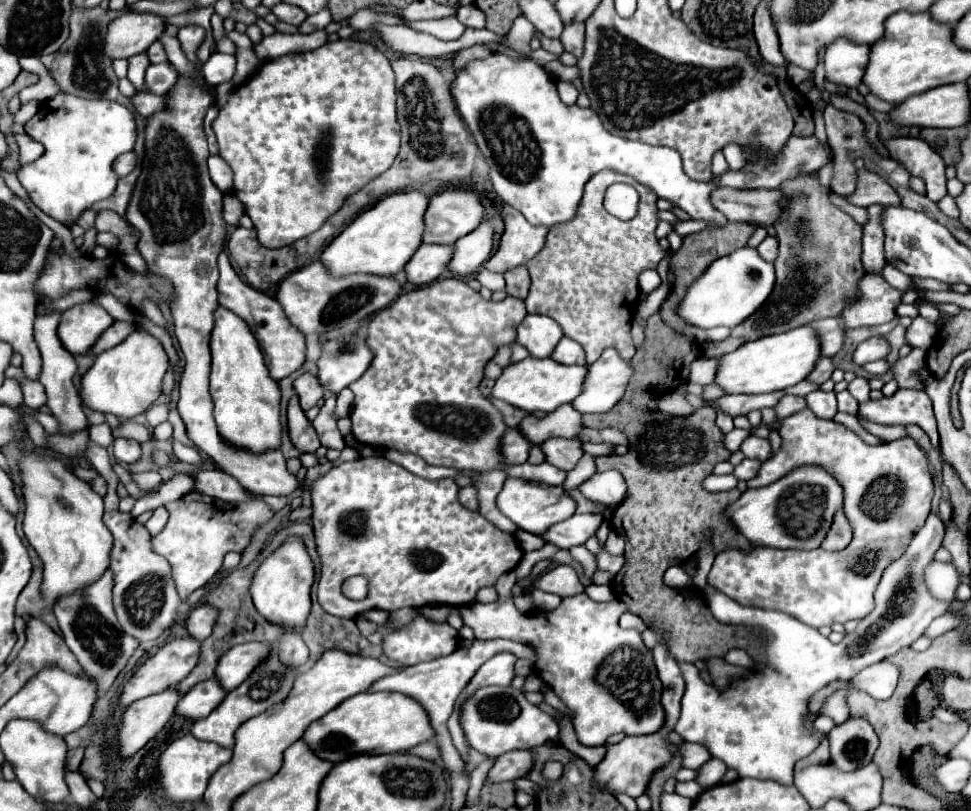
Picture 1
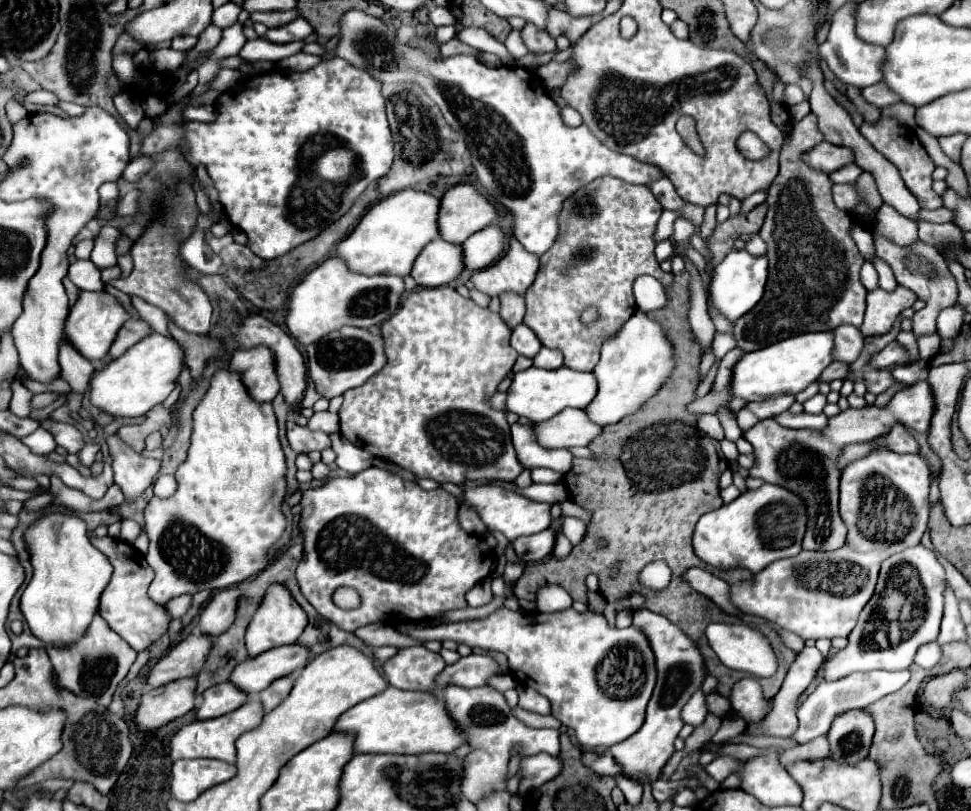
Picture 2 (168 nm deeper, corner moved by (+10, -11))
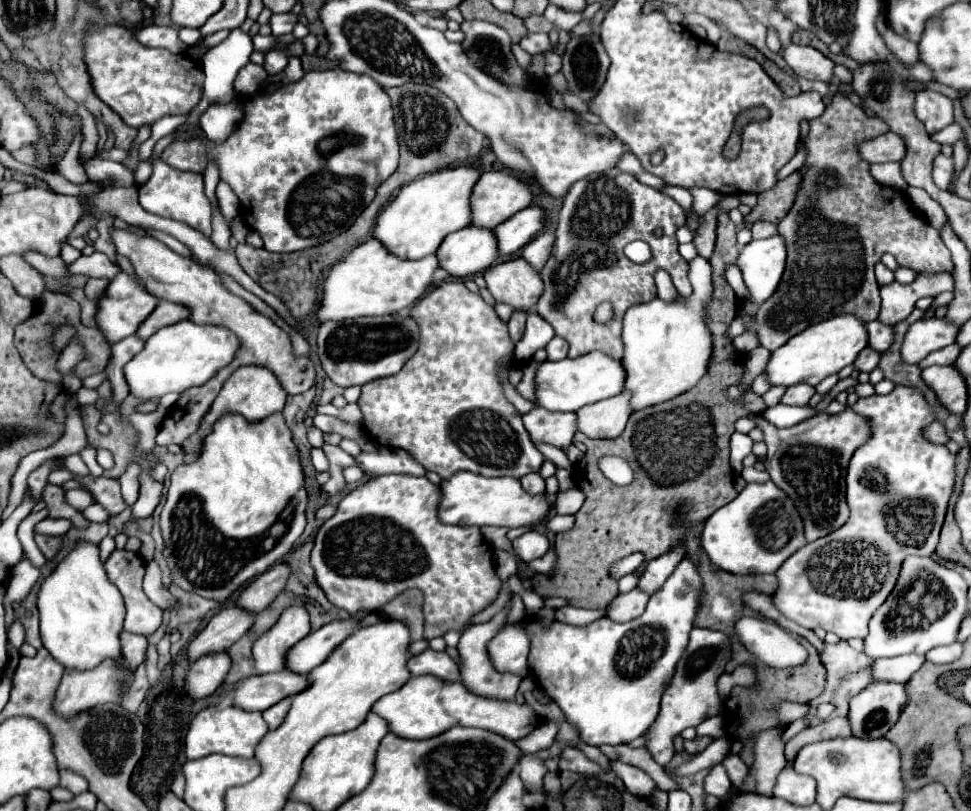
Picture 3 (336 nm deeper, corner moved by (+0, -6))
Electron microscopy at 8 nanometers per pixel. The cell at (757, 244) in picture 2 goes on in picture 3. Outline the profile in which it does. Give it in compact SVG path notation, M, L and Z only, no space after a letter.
M755 222L751 232L753 232L753 238L771 238L777 234L777 226L771 222Z

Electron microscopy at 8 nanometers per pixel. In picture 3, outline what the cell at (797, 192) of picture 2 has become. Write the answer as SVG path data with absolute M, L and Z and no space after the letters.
M839 92L833 96L831 104L827 104L825 112L809 122L809 134L799 144L799 150L807 154L807 160L799 170L801 184L791 210L777 224L777 232L783 236L787 248L785 272L775 294L765 300L755 314L759 344L767 350L773 352L783 346L791 336L839 314L855 314L863 322L875 320L879 314L881 296L873 268L885 252L893 254L899 266L911 268L917 274L953 272L951 252L943 244L939 230L935 230L927 218L915 218L915 214L907 210L909 198L905 198L903 192L875 182L869 174L869 162L863 162L863 158L859 158L855 150L861 140L879 136L887 130L887 124L883 124L879 118L869 118L859 106L855 106L847 96Z

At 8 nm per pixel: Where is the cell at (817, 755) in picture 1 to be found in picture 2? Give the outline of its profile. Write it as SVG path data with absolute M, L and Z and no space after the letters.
M821 735L821 737L811 739L809 743L781 751L781 763L789 765L789 763L799 761L799 759L823 759L827 755L829 755L829 741L825 735Z

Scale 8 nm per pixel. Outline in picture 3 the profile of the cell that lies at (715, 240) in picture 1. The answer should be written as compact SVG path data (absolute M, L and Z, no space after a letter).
M795 172L787 176L783 182L777 182L771 190L759 194L755 208L743 218L743 224L749 224L749 222L753 224L757 220L777 224L783 218L783 214L787 214L787 208L791 208L797 188L799 188L799 174Z

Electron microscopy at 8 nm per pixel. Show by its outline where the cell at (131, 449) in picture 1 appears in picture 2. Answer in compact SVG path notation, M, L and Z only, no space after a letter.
M119 435L107 437L109 451L113 455L113 471L115 471L115 483L121 487L125 501L135 501L145 493L145 489L153 483L159 463L157 459L147 459L133 449L129 449Z

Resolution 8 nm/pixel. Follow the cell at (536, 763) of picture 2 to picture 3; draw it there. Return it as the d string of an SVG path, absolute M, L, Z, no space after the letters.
M563 748L561 752L561 760L559 760L559 772L569 770L569 772L577 772L577 774L599 774L601 768L591 762L585 754L581 754L581 750L577 748Z

